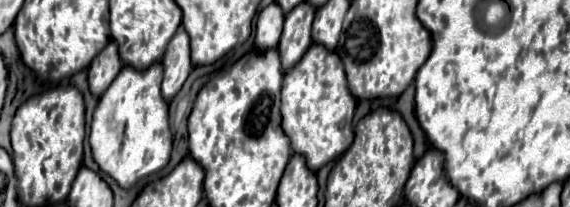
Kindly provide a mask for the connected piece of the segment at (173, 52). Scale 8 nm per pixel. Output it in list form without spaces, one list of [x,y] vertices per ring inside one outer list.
[[[179,28],[173,40],[169,42],[161,64],[165,68],[161,90],[163,90],[163,98],[169,102],[181,90],[189,72],[193,70],[189,60],[189,36],[183,28]]]

